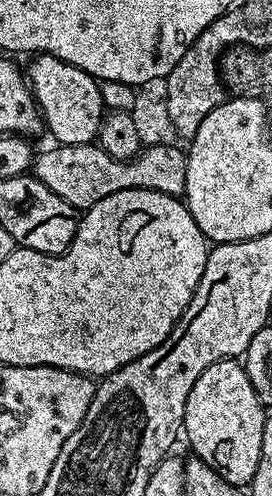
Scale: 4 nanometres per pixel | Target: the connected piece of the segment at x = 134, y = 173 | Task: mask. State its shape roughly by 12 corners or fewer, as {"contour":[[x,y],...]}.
{"contour":[[52,145],[33,177],[76,211],[122,190],[185,191],[184,147],[113,160]]}

